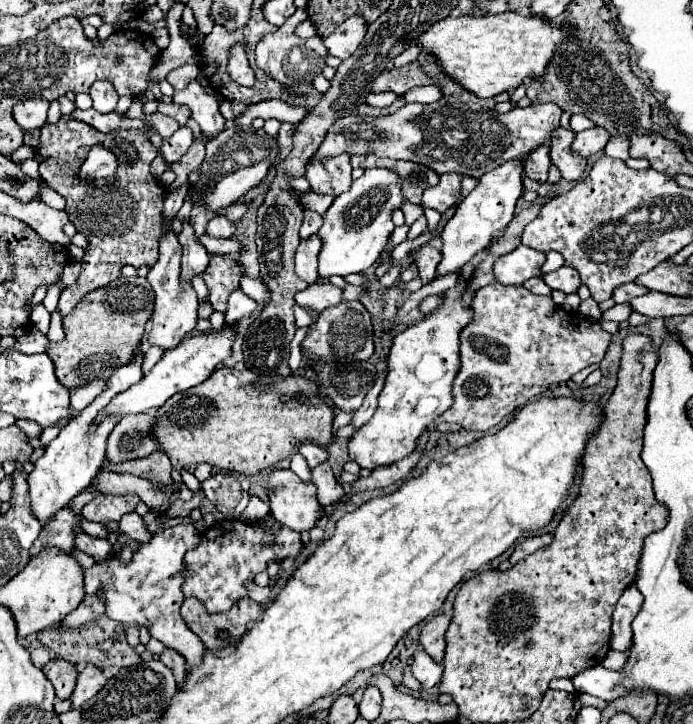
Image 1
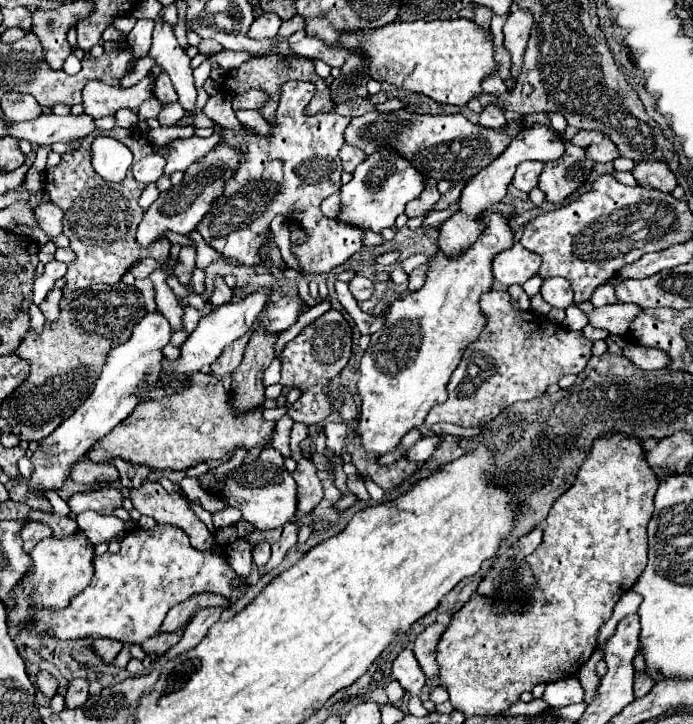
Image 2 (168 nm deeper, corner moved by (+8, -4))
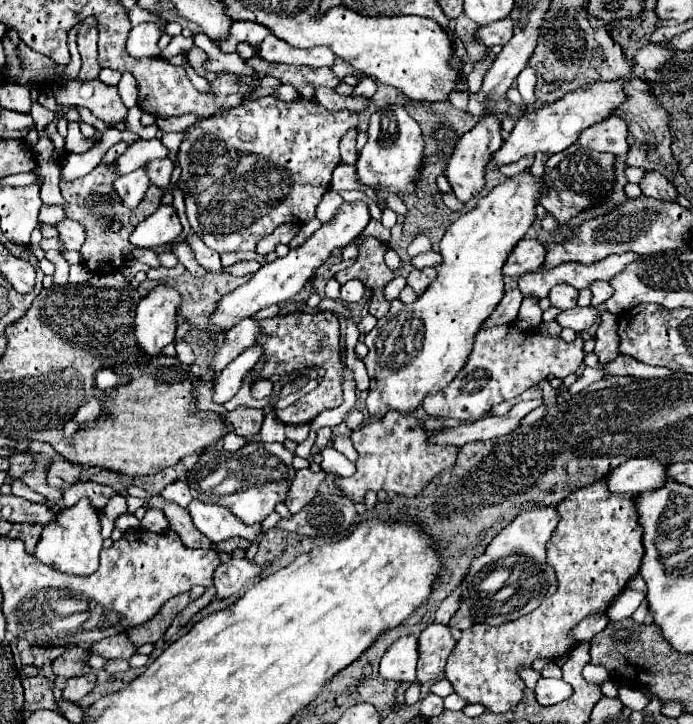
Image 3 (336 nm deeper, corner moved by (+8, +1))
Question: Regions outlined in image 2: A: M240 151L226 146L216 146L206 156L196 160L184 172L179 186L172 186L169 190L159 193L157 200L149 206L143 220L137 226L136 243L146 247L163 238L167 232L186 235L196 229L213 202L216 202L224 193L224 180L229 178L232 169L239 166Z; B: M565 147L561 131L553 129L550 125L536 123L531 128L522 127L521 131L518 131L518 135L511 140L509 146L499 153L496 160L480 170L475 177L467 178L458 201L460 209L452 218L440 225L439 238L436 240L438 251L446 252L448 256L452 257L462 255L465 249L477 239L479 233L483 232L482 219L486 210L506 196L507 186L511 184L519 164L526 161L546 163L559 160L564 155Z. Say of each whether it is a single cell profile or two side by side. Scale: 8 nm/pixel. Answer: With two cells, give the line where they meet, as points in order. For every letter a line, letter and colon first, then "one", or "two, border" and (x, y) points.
A: one
B: one

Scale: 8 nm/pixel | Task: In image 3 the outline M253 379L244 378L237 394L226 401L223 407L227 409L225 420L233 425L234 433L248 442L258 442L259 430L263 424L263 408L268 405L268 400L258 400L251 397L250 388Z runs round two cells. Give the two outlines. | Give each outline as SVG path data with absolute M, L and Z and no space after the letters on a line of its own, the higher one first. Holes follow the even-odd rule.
M251 377L244 378L242 385L239 387L239 391L237 391L237 394L232 397L231 400L226 401L223 404L223 407L227 409L227 412L232 411L233 409L237 409L239 405L247 405L248 407L254 407L254 408L264 408L268 405L268 400L258 400L251 397L250 388L251 384L253 382L253 379Z
M239 405L225 415L225 420L233 425L234 433L240 435L240 438L246 438L248 442L258 442L259 430L264 420L263 408Z

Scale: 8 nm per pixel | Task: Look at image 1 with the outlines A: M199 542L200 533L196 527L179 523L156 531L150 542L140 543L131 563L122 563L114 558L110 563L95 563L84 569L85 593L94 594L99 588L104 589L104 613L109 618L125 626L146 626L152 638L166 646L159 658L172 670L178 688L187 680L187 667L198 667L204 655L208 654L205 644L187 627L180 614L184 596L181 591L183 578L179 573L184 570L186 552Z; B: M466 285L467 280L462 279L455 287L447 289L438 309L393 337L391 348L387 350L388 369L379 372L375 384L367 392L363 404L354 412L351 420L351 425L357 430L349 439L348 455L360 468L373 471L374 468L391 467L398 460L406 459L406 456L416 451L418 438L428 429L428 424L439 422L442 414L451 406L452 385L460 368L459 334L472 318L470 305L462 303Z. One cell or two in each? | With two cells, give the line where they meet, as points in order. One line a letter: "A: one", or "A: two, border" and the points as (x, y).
A: two, border (166, 648), (169, 647), (176, 651), (184, 659), (187, 666)
B: two, border (388, 369), (382, 389), (378, 394), (376, 408), (371, 417), (357, 429)

